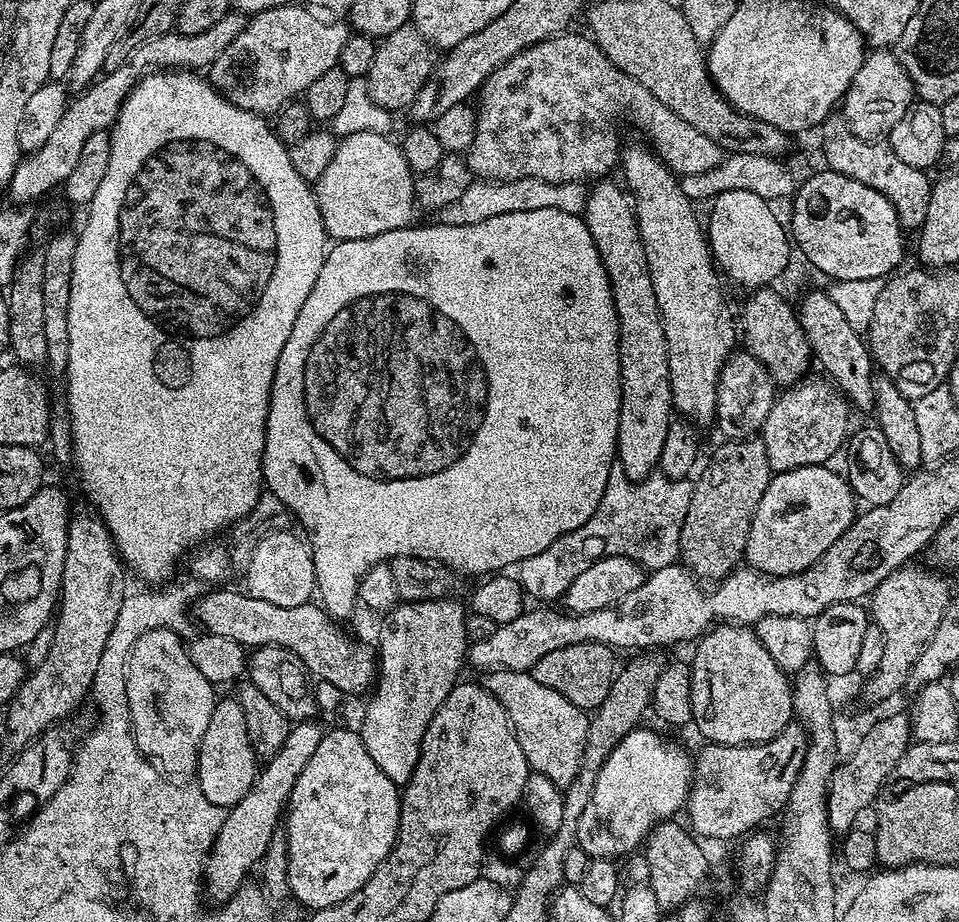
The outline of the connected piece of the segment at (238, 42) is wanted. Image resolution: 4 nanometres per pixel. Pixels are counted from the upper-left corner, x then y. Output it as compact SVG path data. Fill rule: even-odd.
M286 2L277 8L267 8L264 12L255 13L255 15L245 23L244 29L238 34L238 38L234 38L234 42L230 42L230 46L226 46L226 50L222 50L222 54L218 54L218 58L214 58L214 62L207 69L206 76L212 87L232 104L236 104L242 110L257 114L269 114L268 112L276 114L280 112L284 105L295 101L297 97L308 91L310 82L315 82L320 75L326 74L326 70L330 70L339 65L342 46L346 46L350 35L350 28L347 23L331 24L328 20L319 20L319 18L315 16L317 13L315 11L312 12L307 12L306 9L299 8L298 5L292 4L292 2Z

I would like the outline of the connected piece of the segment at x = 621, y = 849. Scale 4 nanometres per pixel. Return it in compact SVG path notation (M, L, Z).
M647 726L635 728L626 734L626 738L622 738L619 746L606 758L594 782L592 801L586 805L586 810L582 810L582 818L578 818L577 845L590 858L624 858L635 853L647 841L648 833L657 824L673 819L677 815L675 812L685 807L688 787L692 785L693 763L691 755L687 756L676 744L667 744Z

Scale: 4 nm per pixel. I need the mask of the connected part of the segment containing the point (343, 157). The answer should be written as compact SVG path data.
M354 133L343 137L336 145L336 153L321 176L315 180L314 191L320 213L324 219L325 233L333 241L361 240L390 230L409 227L418 213L416 182L412 167L406 162L399 143L382 133Z

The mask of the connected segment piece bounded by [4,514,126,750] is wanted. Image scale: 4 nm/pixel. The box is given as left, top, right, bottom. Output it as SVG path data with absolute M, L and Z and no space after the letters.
M73 515L68 521L66 558L60 575L50 654L25 675L22 686L6 706L8 713L4 716L4 724L8 727L8 744L12 750L28 747L43 732L64 722L83 700L89 699L94 674L98 674L98 662L102 662L102 650L106 648L106 638L110 638L110 630L114 630L118 610L126 606L126 565L104 521L99 515L91 515Z

